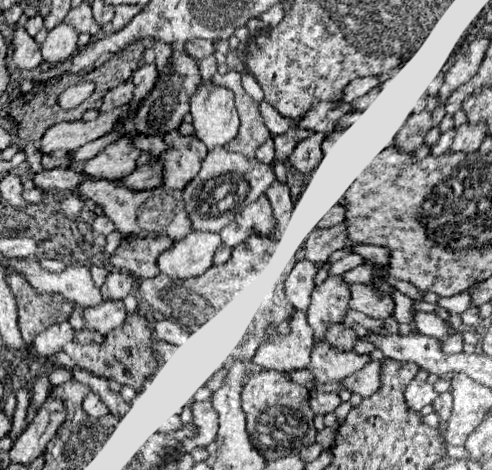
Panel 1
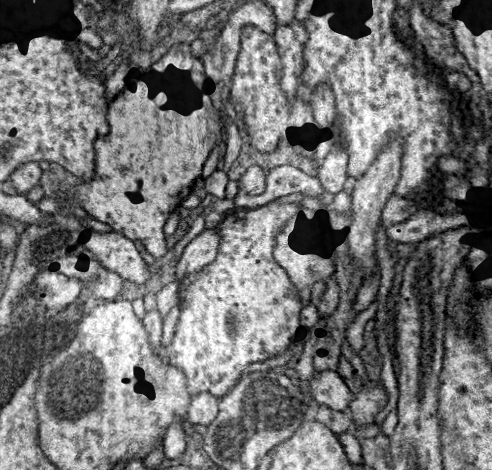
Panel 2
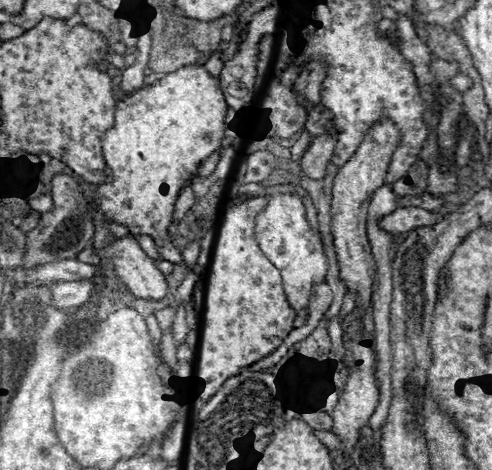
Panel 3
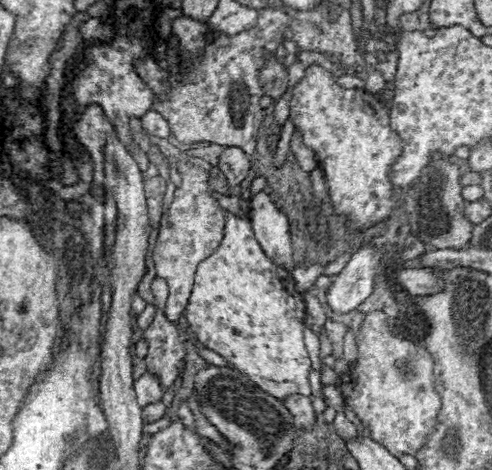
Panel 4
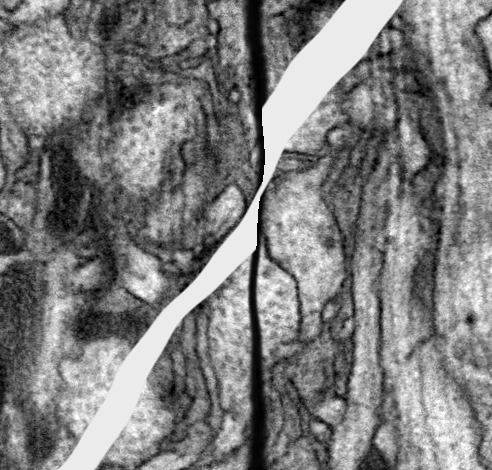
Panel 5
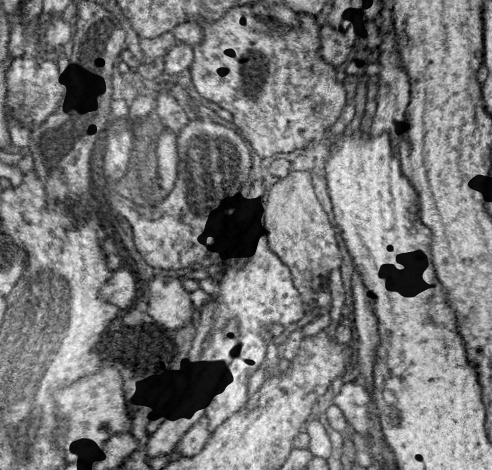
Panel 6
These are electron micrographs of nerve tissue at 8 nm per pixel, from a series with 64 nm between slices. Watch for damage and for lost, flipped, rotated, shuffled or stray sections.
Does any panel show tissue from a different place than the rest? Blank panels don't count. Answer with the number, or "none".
1

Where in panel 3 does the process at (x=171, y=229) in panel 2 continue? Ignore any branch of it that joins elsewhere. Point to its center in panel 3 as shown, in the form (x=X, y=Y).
(x=186, y=200)

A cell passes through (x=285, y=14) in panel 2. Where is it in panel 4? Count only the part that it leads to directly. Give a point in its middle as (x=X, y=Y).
(x=198, y=4)

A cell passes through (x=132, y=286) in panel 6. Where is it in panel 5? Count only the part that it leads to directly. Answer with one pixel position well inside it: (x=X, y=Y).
(x=85, y=280)

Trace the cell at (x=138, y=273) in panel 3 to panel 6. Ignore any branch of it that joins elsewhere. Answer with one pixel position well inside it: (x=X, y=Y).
(x=169, y=303)

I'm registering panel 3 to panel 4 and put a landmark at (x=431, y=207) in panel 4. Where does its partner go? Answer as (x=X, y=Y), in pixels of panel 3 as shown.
(x=76, y=215)

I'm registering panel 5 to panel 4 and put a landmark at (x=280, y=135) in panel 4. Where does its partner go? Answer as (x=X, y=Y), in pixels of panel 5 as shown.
(x=219, y=128)

